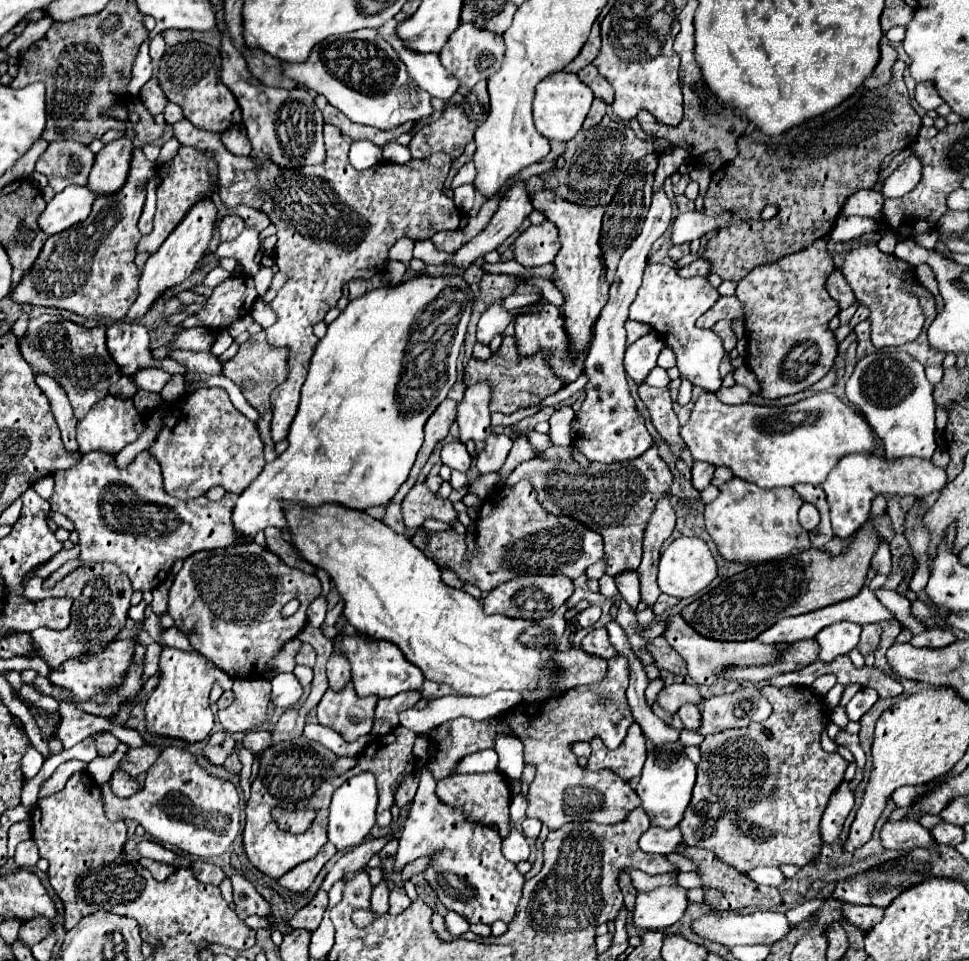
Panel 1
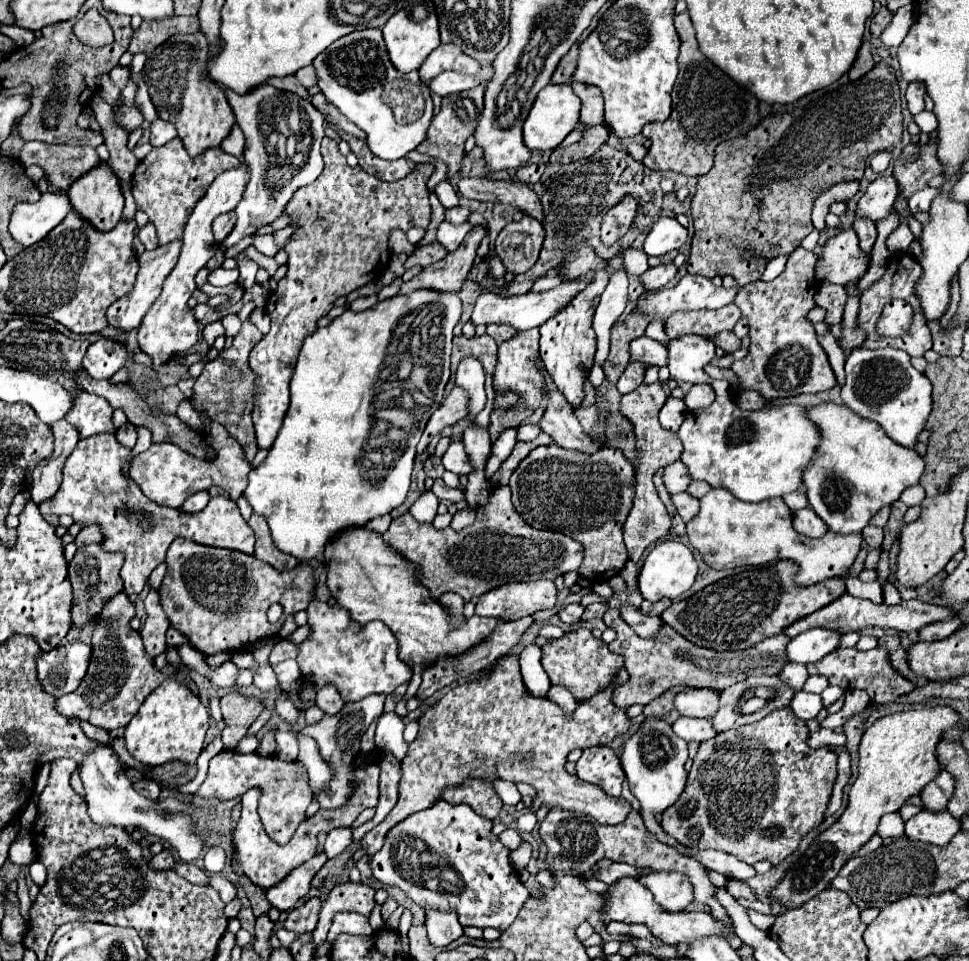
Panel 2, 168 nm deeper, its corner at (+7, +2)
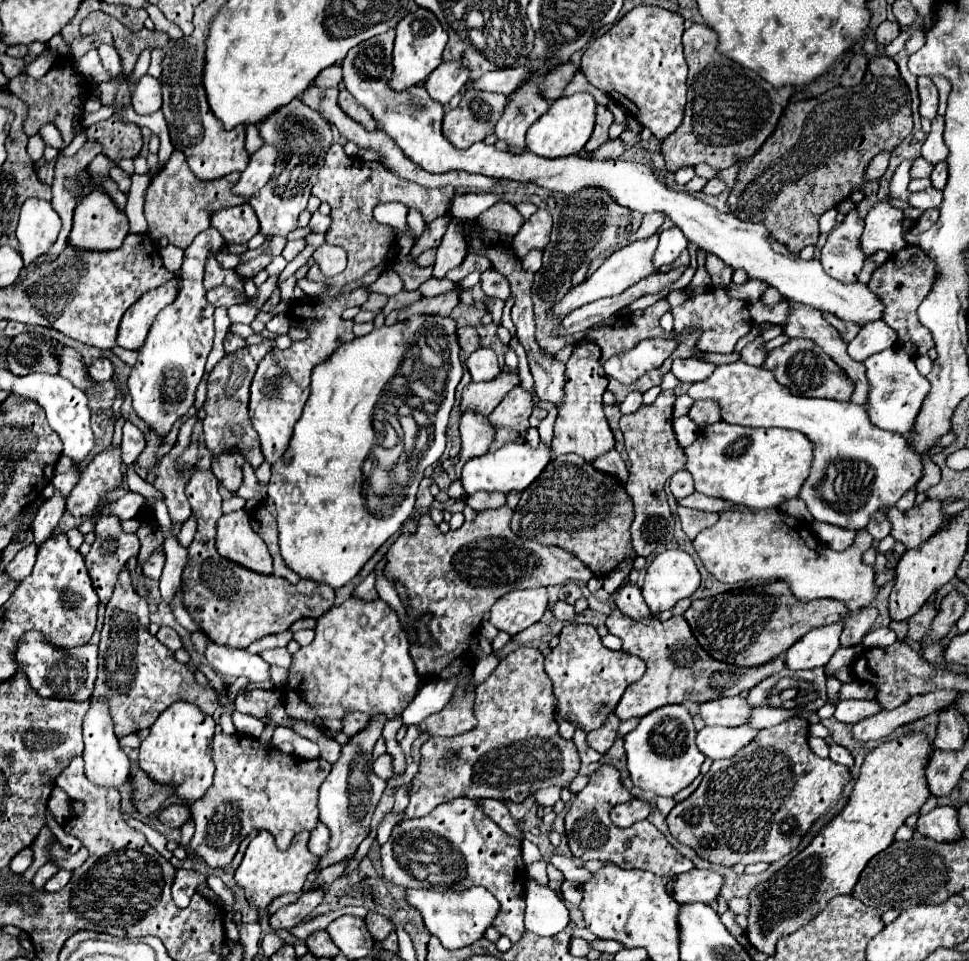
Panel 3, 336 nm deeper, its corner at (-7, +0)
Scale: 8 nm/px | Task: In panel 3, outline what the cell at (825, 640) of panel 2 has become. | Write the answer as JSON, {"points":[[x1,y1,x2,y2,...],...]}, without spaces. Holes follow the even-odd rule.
{"points":[[842,623,812,629,786,651,786,667,814,669,824,667,830,657,840,649]]}

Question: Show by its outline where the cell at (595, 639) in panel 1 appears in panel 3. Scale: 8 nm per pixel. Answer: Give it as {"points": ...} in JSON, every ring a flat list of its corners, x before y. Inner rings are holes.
{"points":[[572,623,560,631,560,643,546,655,544,669,552,679,554,695,558,699,556,711,574,725,582,725,588,733,604,723,606,715,614,711,620,701,624,689,644,675,646,665,636,655,606,649,596,627]]}

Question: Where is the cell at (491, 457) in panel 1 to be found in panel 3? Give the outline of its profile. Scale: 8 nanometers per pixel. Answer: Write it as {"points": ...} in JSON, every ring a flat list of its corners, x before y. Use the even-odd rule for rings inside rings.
{"points":[[464,413,460,421,460,435,462,435,462,457,454,466,456,479,460,479,461,471,466,459,472,455,484,455,488,453,492,441,494,441,494,425,488,421,488,417,478,415,478,413],[470,453,470,457,468,457]]}

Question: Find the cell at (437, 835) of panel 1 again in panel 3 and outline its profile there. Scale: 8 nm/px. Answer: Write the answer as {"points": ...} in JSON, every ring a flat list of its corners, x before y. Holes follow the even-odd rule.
{"points":[[462,797,450,803,436,807,430,815,420,819,402,821,392,829,388,843,382,847,382,873,384,877,402,887,402,889,436,889,436,891,454,891,462,893,474,885,486,887,498,901,500,911,492,921,492,927,498,929,500,935,506,935,512,943,516,943,524,933,524,901,526,901,526,869,522,861,522,841,506,835,492,819,488,819,478,807,474,799]]}

